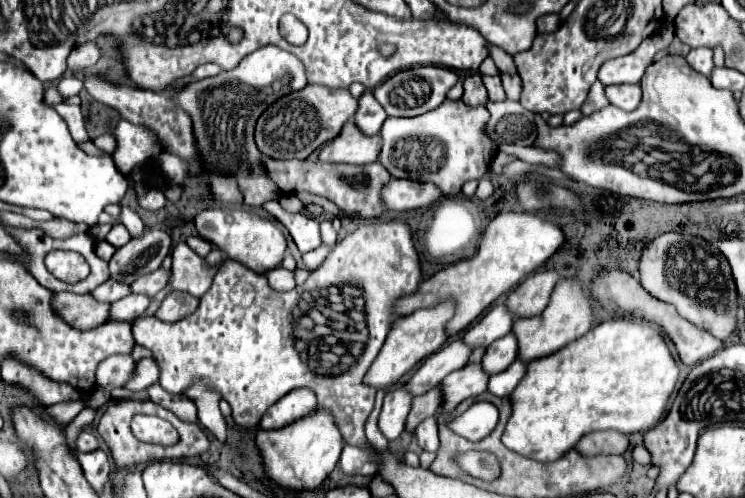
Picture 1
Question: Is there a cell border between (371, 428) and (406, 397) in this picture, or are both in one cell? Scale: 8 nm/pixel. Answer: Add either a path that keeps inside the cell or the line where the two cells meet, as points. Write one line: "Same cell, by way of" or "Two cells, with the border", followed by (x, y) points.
Two cells, with the border (389, 442), (378, 427), (378, 419), (382, 412), (382, 405), (384, 405), (384, 397), (390, 389)

